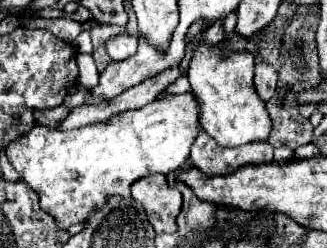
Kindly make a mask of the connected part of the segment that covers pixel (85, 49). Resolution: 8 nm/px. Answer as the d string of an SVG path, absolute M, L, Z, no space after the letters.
M80 33L74 41L74 47L80 51L80 53L92 53L92 39L90 39L90 33Z

